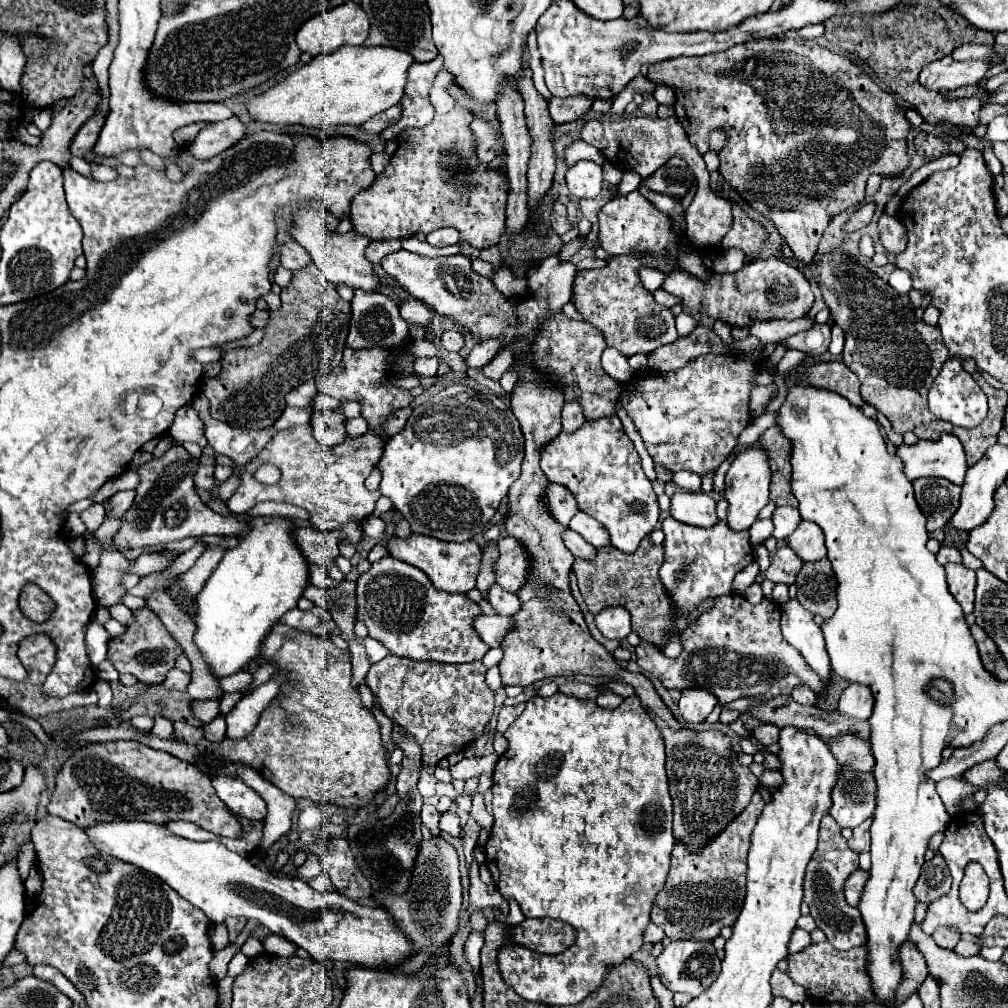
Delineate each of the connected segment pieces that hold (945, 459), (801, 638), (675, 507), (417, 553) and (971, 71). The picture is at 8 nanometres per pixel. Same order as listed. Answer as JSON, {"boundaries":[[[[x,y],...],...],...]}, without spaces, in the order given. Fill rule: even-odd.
{"boundaries":[[[[941,434],[939,440],[919,440],[915,446],[901,444],[897,456],[903,460],[909,480],[935,476],[961,486],[969,468],[961,442],[951,434]]],[[[797,600],[783,604],[781,612],[781,630],[785,640],[803,654],[805,662],[815,670],[815,674],[819,674],[823,686],[827,688],[831,682],[831,662],[825,650],[823,632],[813,622],[813,614],[809,614]]],[[[703,492],[699,494],[675,494],[671,498],[671,516],[683,524],[709,528],[719,522],[715,500]]],[[[411,534],[407,540],[401,538],[391,540],[387,548],[393,558],[401,558],[403,562],[423,570],[437,590],[445,590],[451,594],[465,594],[475,588],[475,580],[481,568],[481,548],[473,540],[455,544],[455,542],[439,542],[435,538],[421,534]]],[[[945,56],[925,66],[919,74],[919,82],[927,90],[947,92],[947,90],[957,90],[961,86],[977,84],[979,80],[985,78],[987,70],[989,66],[983,62],[975,62],[975,60],[957,62],[951,56]]]]}

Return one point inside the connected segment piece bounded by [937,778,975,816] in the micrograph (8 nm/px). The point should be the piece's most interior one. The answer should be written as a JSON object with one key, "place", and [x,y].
{"place":[953,792]}

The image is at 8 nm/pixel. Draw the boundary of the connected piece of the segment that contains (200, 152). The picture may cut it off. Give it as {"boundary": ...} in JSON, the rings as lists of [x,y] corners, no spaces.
{"boundary":[[[233,116],[229,120],[213,122],[213,124],[205,126],[197,134],[193,144],[189,146],[189,152],[197,158],[207,160],[207,158],[213,158],[215,154],[227,150],[229,146],[233,146],[243,136],[245,136],[245,126],[237,116]]]}

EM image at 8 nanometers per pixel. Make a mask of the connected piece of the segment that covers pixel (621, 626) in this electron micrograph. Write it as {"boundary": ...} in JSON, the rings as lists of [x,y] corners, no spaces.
{"boundary":[[[621,606],[615,608],[605,608],[595,616],[595,624],[601,630],[601,634],[609,640],[625,640],[631,632],[631,620],[629,612],[623,610]]]}

